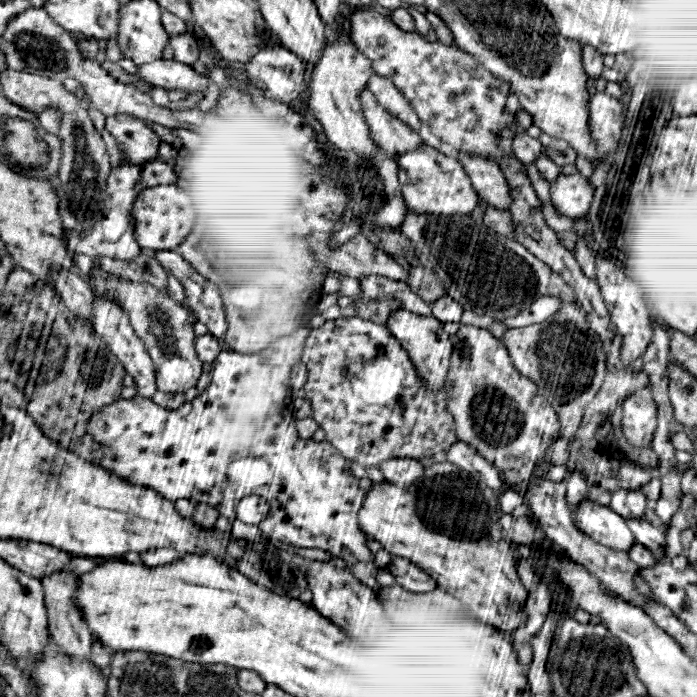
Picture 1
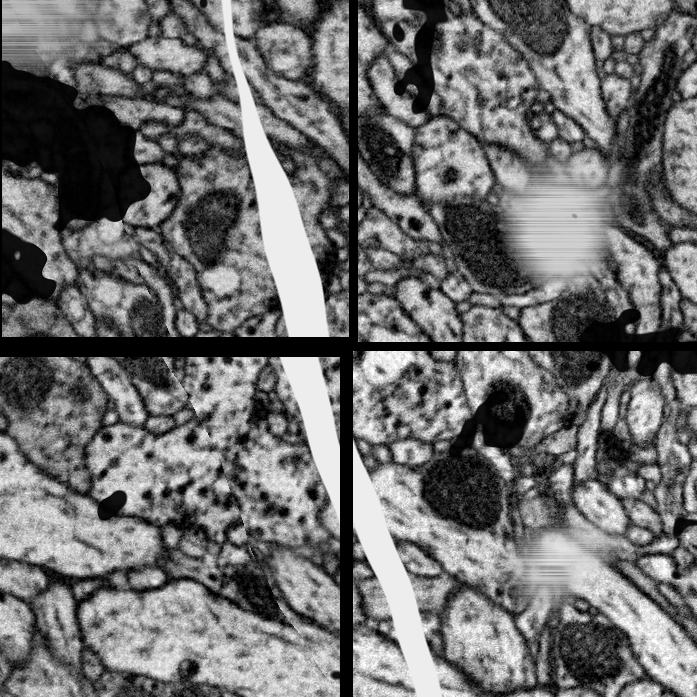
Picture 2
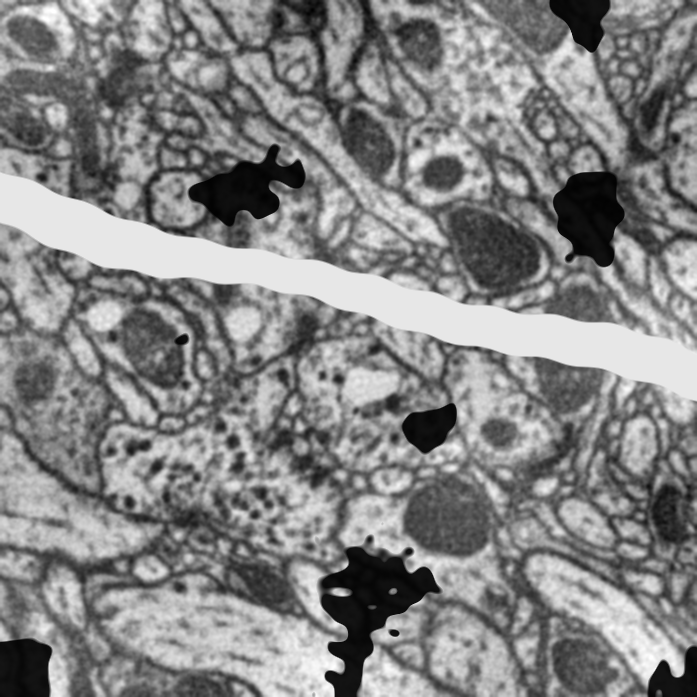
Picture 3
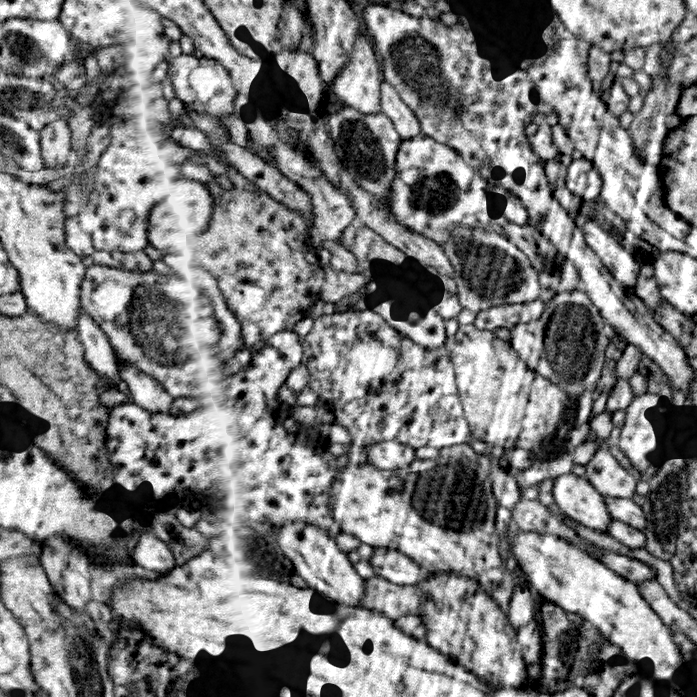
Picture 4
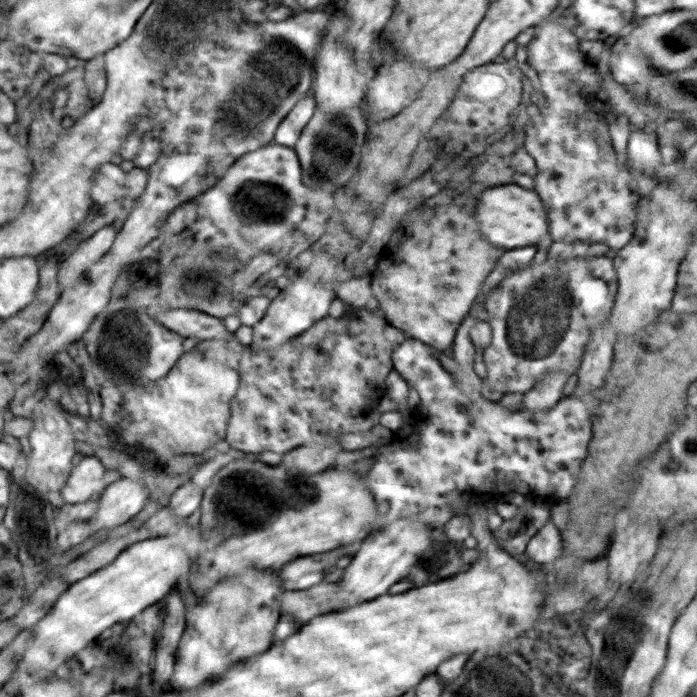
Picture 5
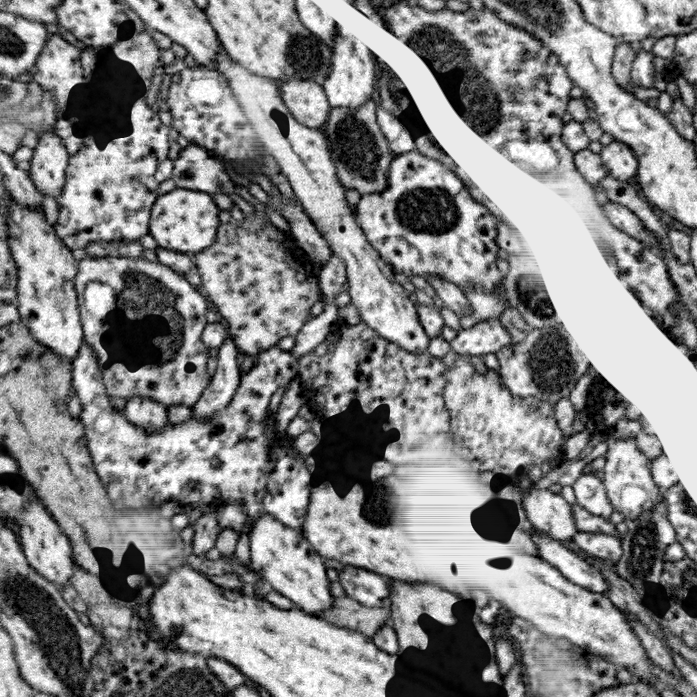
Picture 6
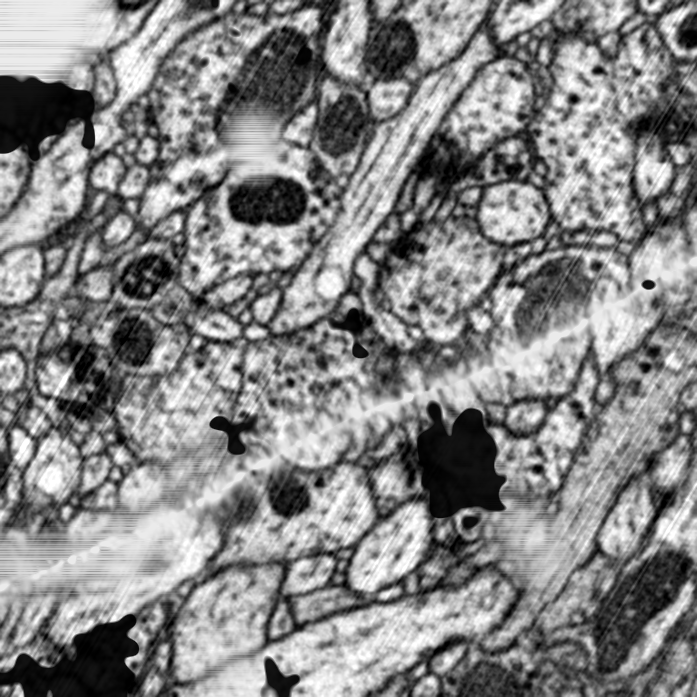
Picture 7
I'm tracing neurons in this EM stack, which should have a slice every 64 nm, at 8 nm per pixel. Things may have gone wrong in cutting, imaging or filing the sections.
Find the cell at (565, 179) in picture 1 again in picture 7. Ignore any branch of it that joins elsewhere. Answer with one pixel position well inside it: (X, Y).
(104, 174)

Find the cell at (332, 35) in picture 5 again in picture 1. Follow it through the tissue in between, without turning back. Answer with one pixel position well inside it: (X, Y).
(393, 136)

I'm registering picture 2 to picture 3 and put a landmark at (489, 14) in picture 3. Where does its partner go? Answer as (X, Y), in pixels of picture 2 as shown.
(498, 16)

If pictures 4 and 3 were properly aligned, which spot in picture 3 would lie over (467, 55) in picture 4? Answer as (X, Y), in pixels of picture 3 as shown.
(475, 36)

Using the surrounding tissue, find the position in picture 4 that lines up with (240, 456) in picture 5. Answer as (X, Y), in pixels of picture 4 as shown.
(455, 449)

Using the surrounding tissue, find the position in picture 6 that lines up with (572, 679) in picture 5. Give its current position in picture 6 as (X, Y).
(111, 690)

